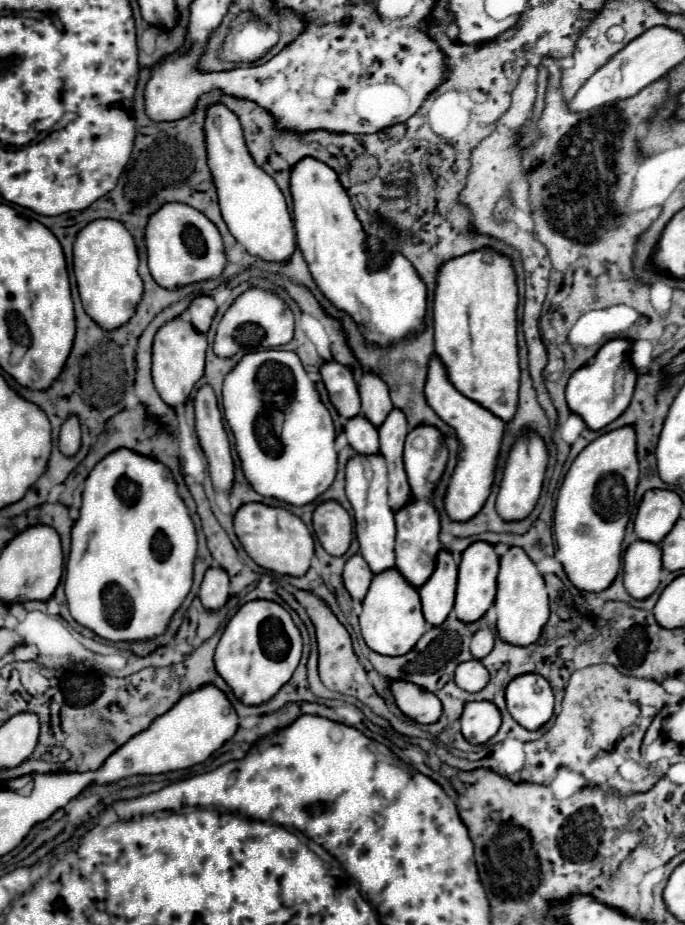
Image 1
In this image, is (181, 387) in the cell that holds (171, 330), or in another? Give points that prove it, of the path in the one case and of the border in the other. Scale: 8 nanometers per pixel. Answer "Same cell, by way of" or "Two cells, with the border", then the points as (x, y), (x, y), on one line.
Same cell, by way of (182, 360)

